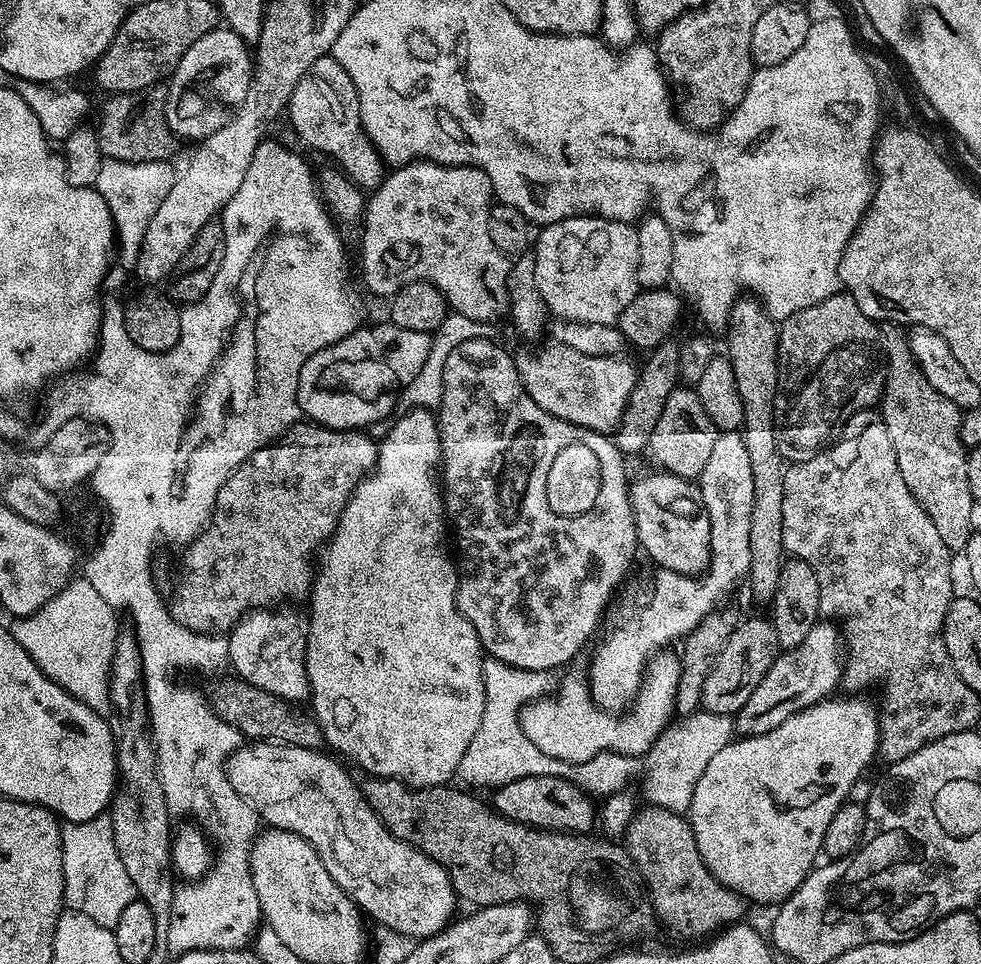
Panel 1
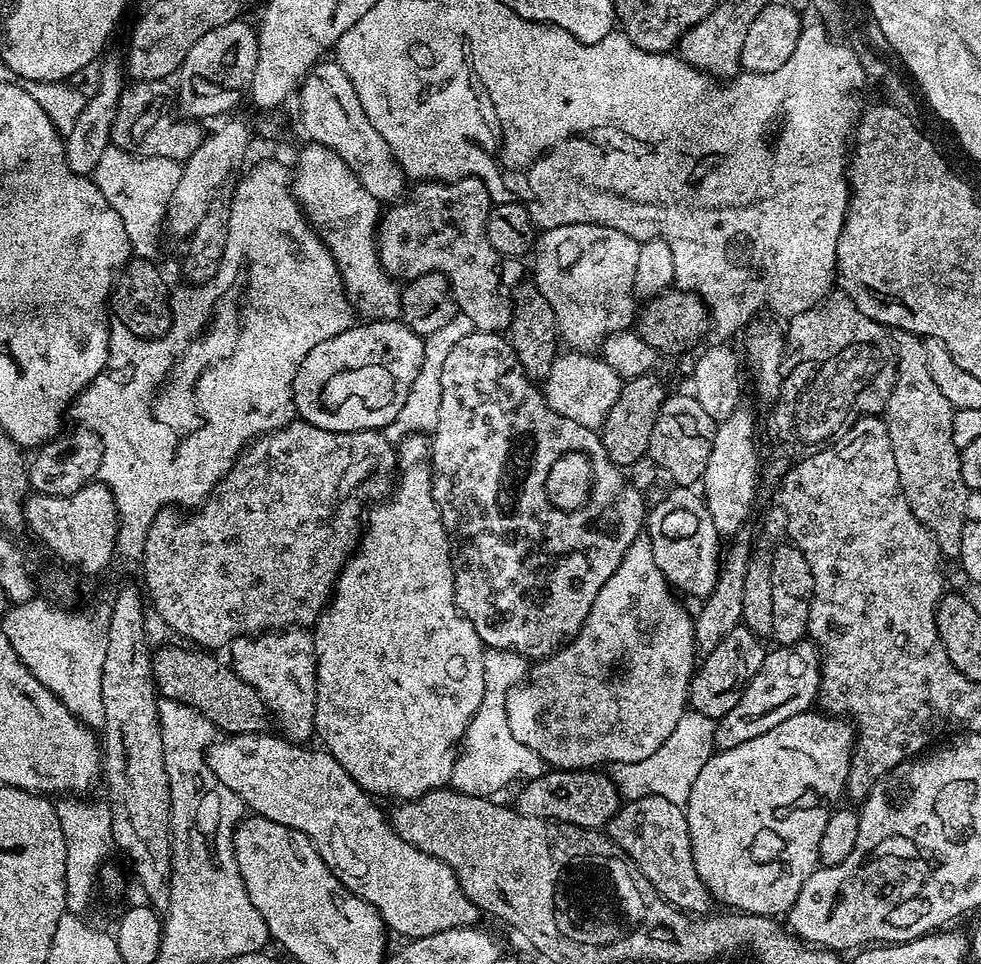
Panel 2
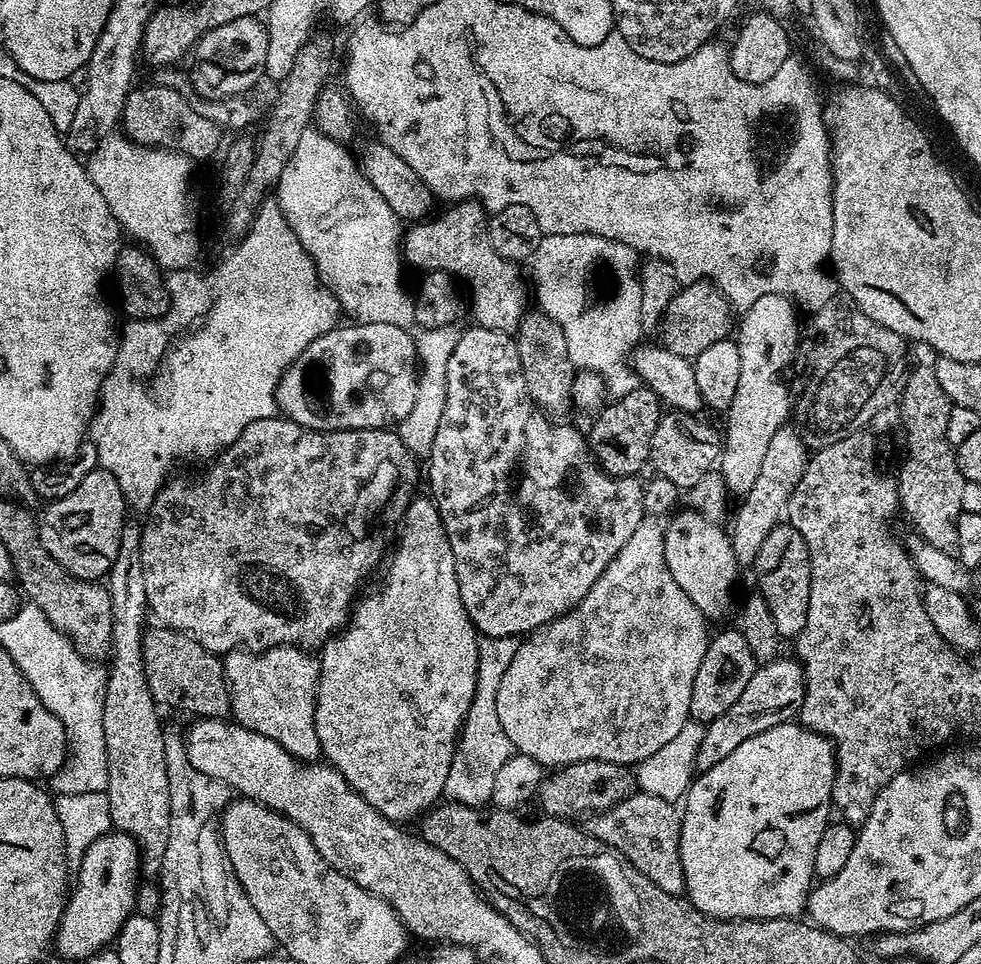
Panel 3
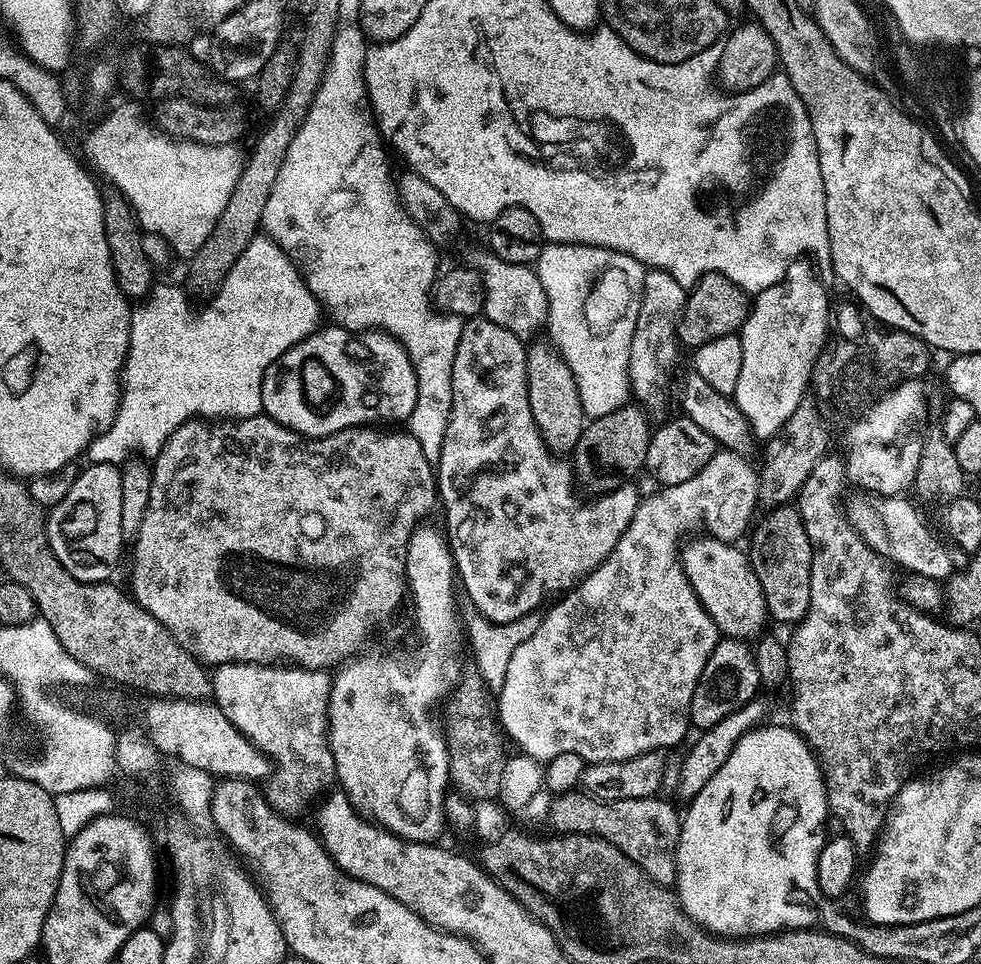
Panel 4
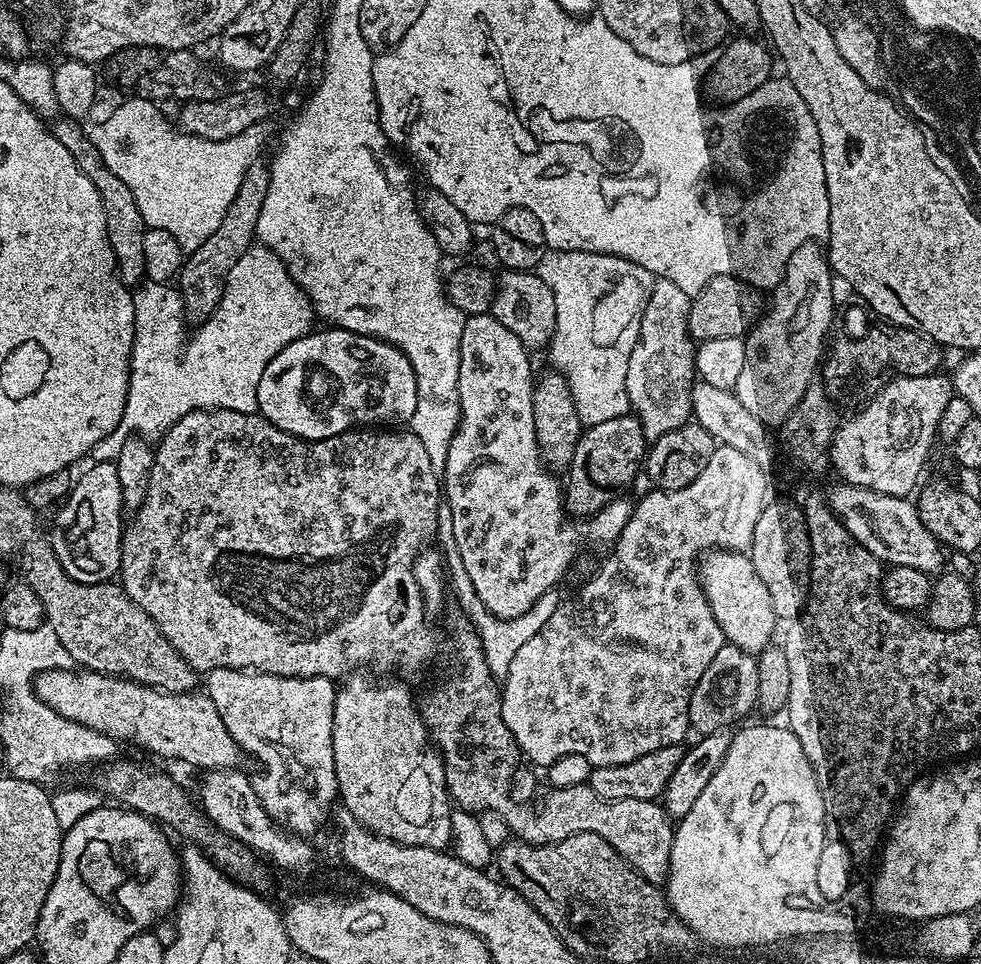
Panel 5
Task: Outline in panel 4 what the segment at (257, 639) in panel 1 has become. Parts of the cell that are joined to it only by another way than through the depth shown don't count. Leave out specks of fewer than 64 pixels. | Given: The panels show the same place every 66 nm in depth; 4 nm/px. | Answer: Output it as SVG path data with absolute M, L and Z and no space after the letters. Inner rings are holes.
M275 663L271 664L218 664L215 665L214 671L211 673L212 677L212 696L216 705L222 710L222 714L226 714L226 718L230 718L232 725L243 734L253 746L262 750L264 755L272 761L274 771L267 779L266 795L269 804L281 814L296 814L292 812L300 812L307 804L311 796L318 792L323 793L329 787L328 783L333 783L336 774L336 763L332 757L332 751L328 745L328 694L332 689L332 676L327 671L317 670L314 668L301 668L299 666L277 666Z

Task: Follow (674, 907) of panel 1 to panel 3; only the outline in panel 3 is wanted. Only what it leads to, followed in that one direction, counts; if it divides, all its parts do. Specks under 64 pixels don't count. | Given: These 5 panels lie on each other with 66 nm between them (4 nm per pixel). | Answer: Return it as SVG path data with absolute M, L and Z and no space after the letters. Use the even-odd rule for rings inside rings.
M637 791L630 798L618 802L605 812L587 817L586 831L594 838L614 846L650 882L662 886L666 894L681 895L685 891L684 870L680 861L680 822L682 816L677 805L654 794Z

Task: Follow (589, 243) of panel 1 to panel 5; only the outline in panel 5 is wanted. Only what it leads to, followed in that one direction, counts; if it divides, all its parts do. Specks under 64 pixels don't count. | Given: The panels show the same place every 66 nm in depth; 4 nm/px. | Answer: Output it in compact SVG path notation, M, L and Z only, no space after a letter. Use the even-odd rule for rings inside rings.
M545 252L538 275L554 290L556 307L556 337L552 339L550 353L555 369L562 373L570 386L574 406L578 410L581 425L610 422L610 418L629 415L626 394L626 366L630 366L630 354L638 342L638 330L642 326L642 310L650 298L652 272L629 260L597 252Z

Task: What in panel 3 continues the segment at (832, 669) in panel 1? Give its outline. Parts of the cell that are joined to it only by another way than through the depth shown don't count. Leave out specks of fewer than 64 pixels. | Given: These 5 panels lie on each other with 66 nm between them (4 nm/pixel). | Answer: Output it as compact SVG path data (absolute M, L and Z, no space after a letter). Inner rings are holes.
M777 658L768 664L760 664L746 690L742 690L738 702L734 702L726 714L707 721L696 759L696 767L700 772L710 770L710 766L718 766L718 762L722 762L722 758L727 758L729 754L734 754L734 750L738 750L746 738L754 738L754 734L762 734L762 730L770 730L799 717L804 701L804 667L795 658L784 659Z

